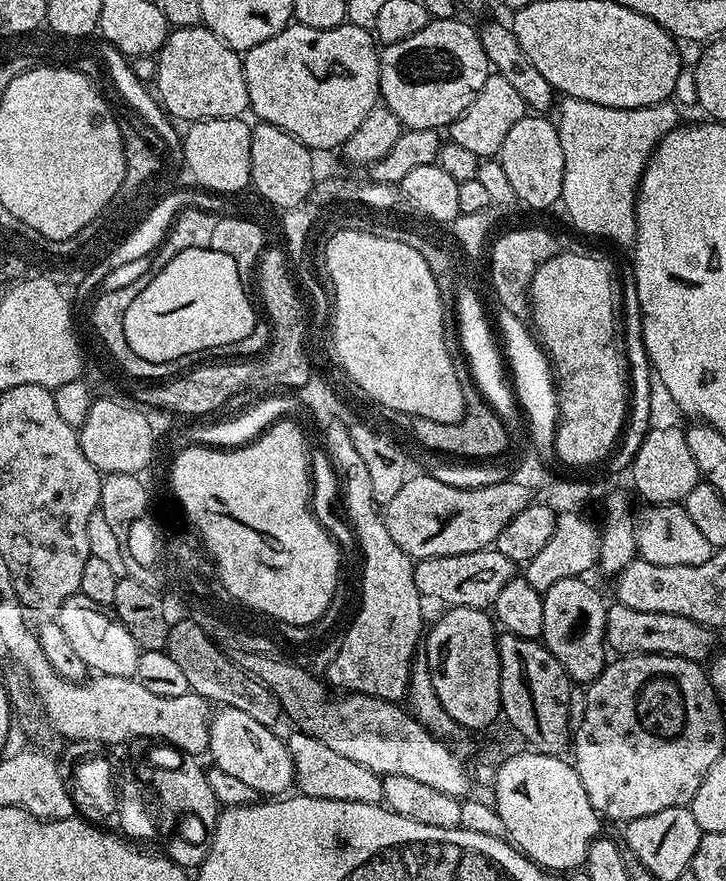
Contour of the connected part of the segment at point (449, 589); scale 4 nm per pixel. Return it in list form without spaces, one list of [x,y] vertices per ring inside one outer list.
[[[489,546],[478,552],[463,552],[449,556],[431,556],[425,560],[416,560],[414,564],[414,582],[425,601],[441,600],[449,609],[470,608],[488,610],[493,607],[502,591],[502,586],[517,575],[517,565],[506,554],[497,552]]]

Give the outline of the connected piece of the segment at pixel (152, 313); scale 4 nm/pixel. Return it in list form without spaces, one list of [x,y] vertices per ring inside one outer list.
[[[182,250],[174,258],[166,270],[164,277],[156,280],[156,285],[148,288],[148,293],[134,305],[134,311],[130,314],[128,333],[132,339],[132,346],[147,354],[149,359],[178,358],[180,352],[192,352],[194,350],[206,350],[211,343],[224,344],[234,342],[235,335],[244,336],[247,328],[252,328],[252,312],[244,312],[245,297],[242,289],[238,288],[236,271],[232,267],[230,254],[222,254],[214,251]]]

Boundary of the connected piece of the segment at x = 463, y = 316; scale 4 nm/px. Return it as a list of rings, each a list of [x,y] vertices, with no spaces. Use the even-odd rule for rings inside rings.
[[[460,281],[456,286],[456,314],[458,316],[458,328],[460,330],[460,342],[462,348],[468,358],[468,371],[472,376],[472,380],[476,384],[480,395],[484,397],[485,403],[489,404],[496,413],[499,414],[499,420],[504,426],[511,429],[515,424],[514,422],[519,418],[521,419],[521,411],[517,403],[517,398],[513,391],[511,383],[508,381],[508,374],[506,371],[506,364],[501,354],[491,321],[484,316],[484,310],[479,300],[478,292],[474,285],[468,284],[466,281]]]

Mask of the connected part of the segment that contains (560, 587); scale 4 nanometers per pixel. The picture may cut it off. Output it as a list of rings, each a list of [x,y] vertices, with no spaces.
[[[580,576],[562,578],[543,592],[542,630],[544,647],[558,658],[573,681],[591,682],[599,676],[606,663],[606,633],[608,631],[608,604],[592,584]]]

